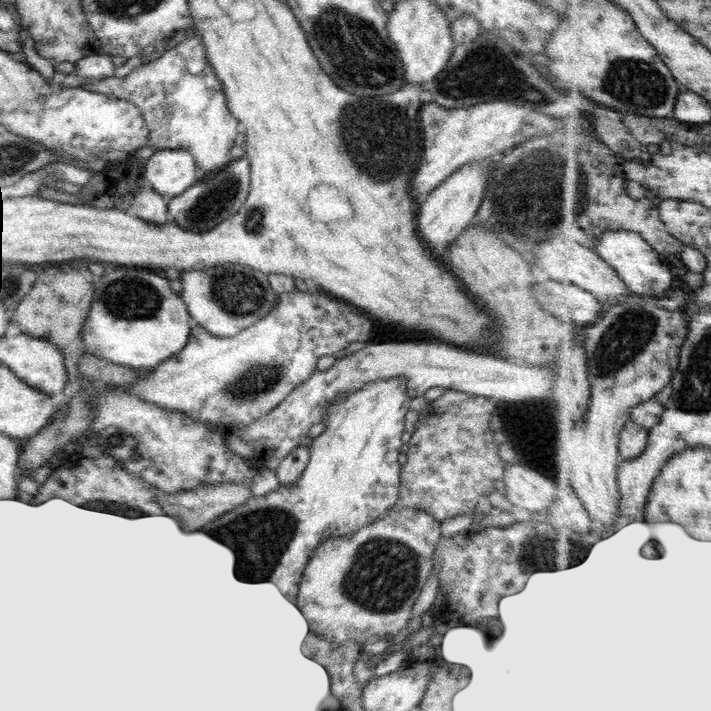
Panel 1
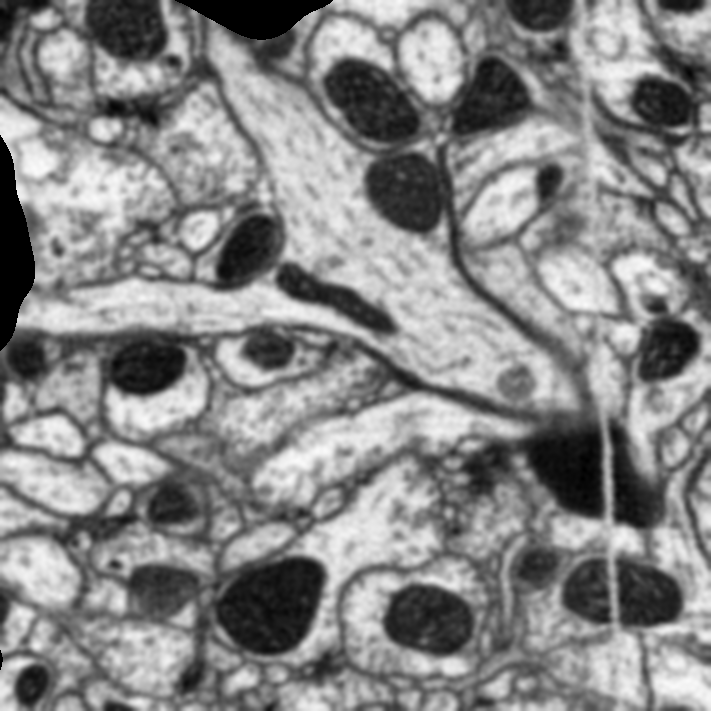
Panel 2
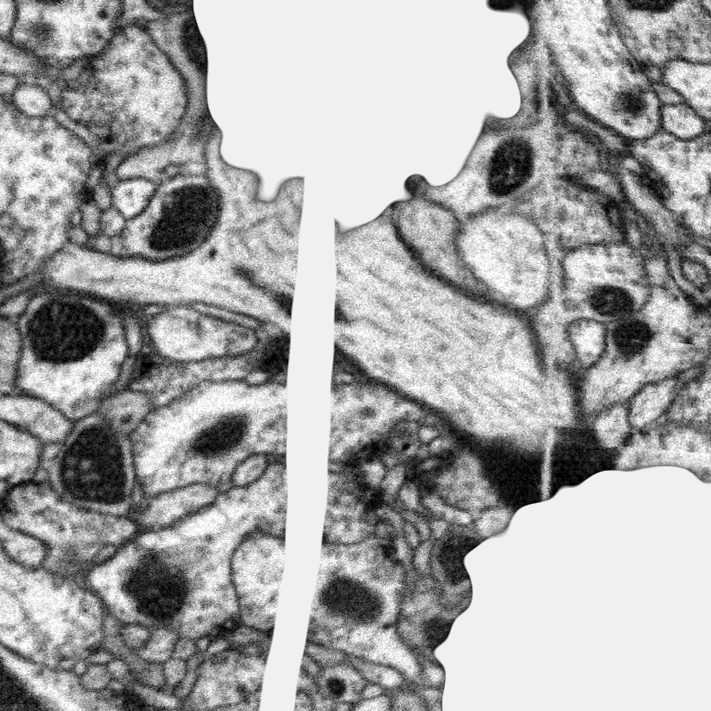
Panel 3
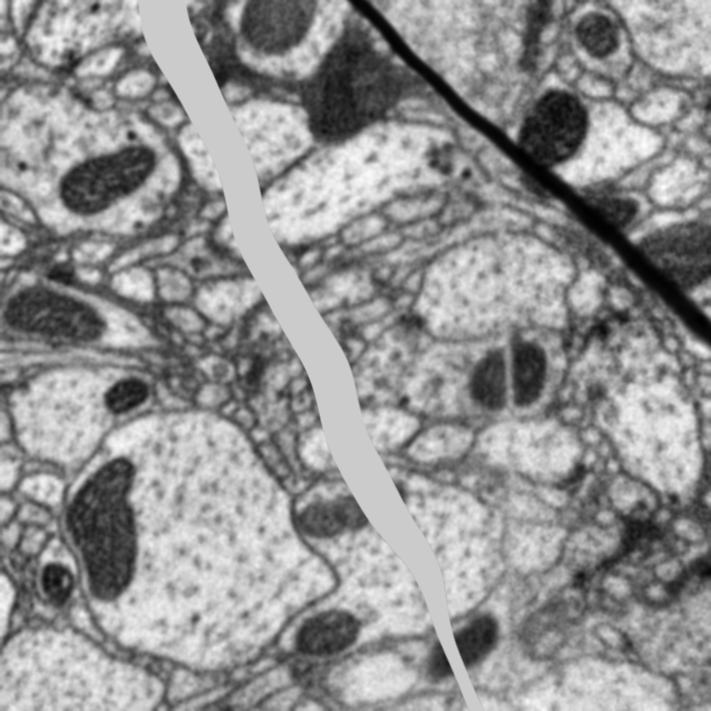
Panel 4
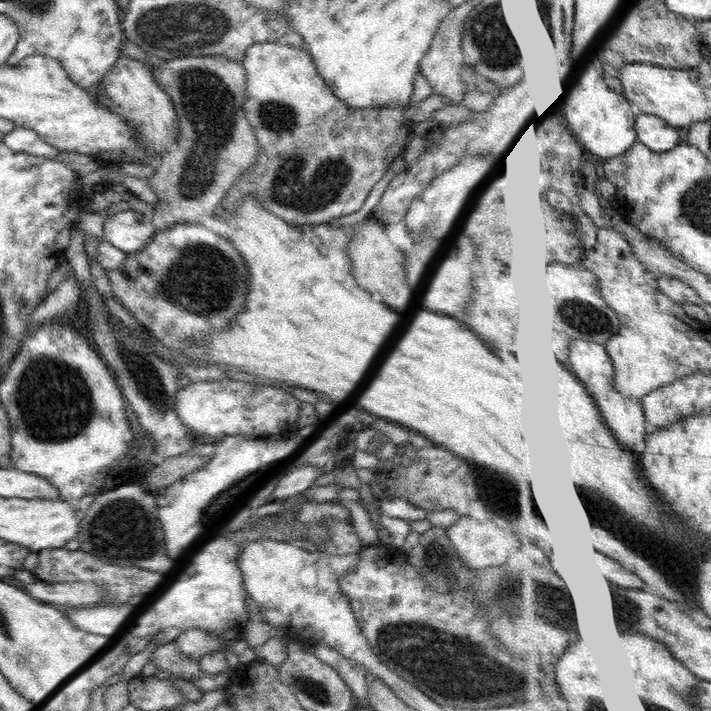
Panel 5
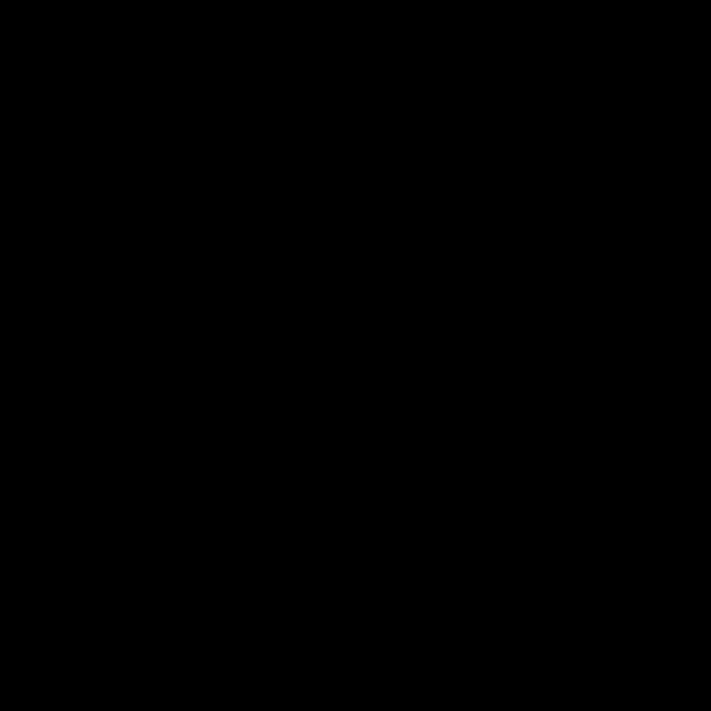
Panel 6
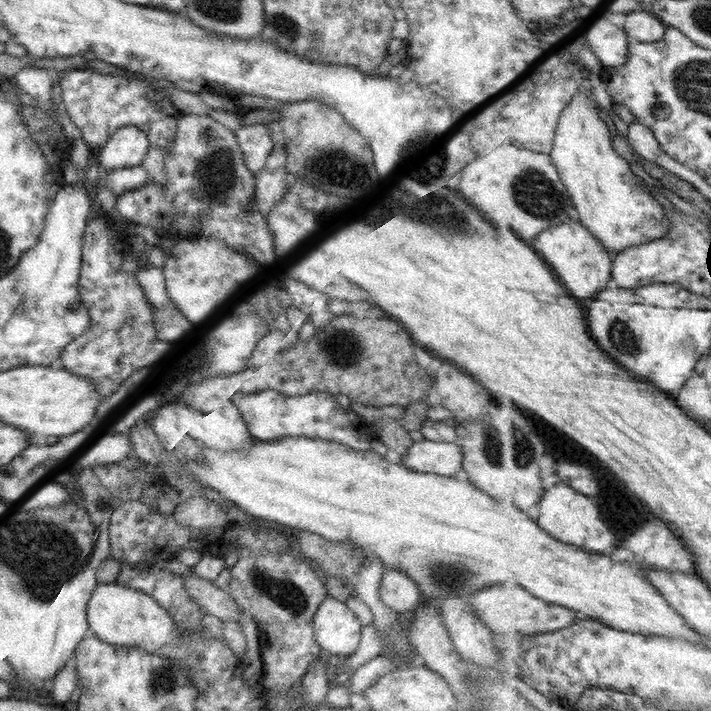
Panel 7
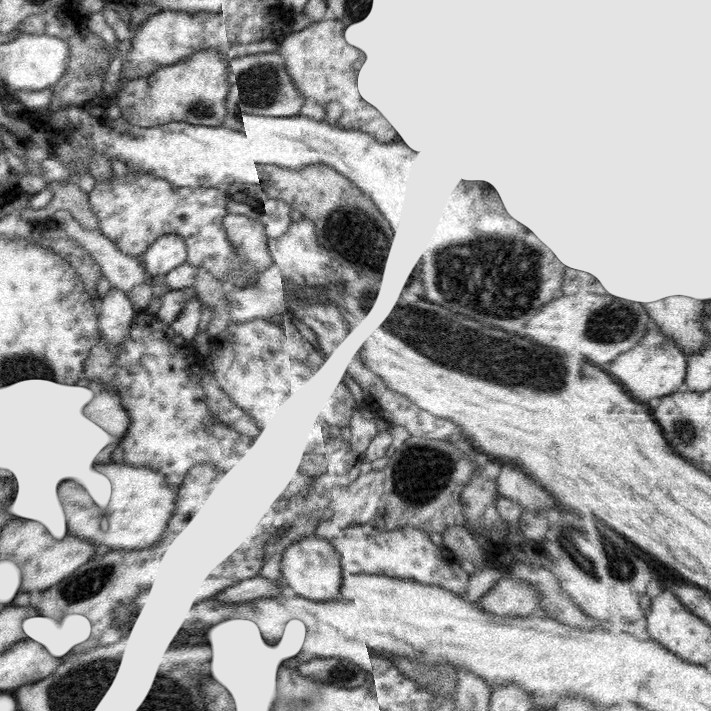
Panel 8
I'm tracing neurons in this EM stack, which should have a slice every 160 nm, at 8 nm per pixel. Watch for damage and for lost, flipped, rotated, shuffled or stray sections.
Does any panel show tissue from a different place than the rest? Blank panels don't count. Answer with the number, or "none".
4

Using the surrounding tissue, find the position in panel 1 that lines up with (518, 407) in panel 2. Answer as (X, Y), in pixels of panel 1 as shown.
(478, 365)

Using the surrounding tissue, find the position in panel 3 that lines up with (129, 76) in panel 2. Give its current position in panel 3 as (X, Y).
(52, 41)

